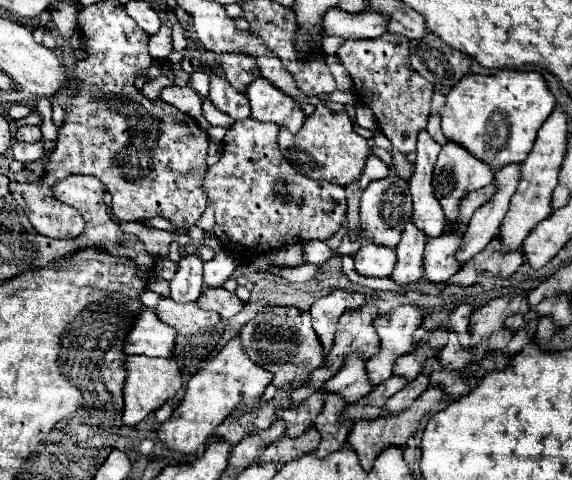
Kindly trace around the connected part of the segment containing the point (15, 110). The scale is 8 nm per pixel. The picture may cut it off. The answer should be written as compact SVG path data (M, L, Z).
M10 104L8 106L8 116L18 120L18 118L26 118L26 114L32 114L34 108L30 104Z

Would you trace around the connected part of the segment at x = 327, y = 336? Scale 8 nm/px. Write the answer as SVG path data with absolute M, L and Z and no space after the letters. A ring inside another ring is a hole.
M334 288L330 294L318 298L312 308L312 324L314 330L318 334L318 338L322 340L322 346L326 348L326 352L332 348L334 344L334 336L336 336L336 324L340 320L340 316L346 310L352 308L360 308L366 304L366 296L360 292L350 292L350 290L342 290L342 288Z

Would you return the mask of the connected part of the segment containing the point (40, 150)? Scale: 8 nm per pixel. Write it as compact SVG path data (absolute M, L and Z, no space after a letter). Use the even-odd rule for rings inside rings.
M14 142L12 144L12 156L18 162L36 162L44 154L46 154L46 150L44 150L42 142L32 142L32 144L28 144L28 142Z

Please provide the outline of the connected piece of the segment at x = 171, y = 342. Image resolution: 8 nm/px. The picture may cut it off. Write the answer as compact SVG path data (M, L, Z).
M146 308L142 316L138 316L138 324L134 324L128 340L126 354L144 354L152 358L172 358L176 346L176 330L166 326L152 310Z

